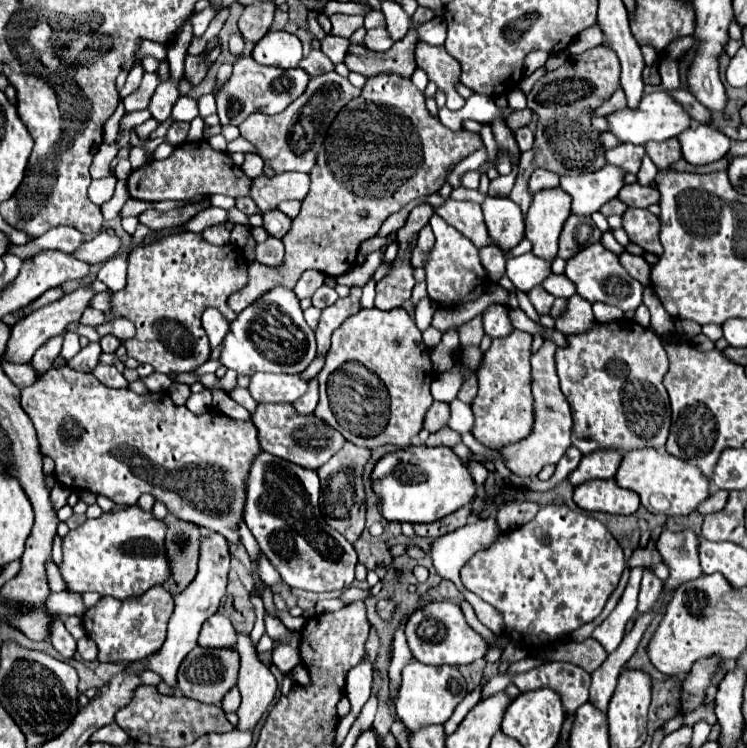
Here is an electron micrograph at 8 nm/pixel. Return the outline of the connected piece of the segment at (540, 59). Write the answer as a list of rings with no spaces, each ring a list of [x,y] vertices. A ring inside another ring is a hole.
[[[535,50],[529,53],[524,60],[523,74],[530,76],[538,68],[545,65],[549,56],[549,53],[542,50]]]

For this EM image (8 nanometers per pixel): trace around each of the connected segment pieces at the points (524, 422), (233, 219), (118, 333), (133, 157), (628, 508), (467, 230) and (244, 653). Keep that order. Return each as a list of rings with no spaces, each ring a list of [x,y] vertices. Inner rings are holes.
[[[511,331],[491,343],[483,365],[477,373],[479,391],[471,403],[475,423],[471,433],[489,449],[499,449],[507,443],[521,441],[533,431],[533,393],[531,393],[531,333]]]
[[[237,207],[229,209],[229,225],[245,225],[251,231],[251,223],[249,223],[247,215],[243,211],[239,211]]]
[[[117,318],[110,323],[110,326],[97,326],[97,331],[104,335],[114,335],[118,340],[127,340],[135,335],[134,324],[125,318]]]
[[[137,145],[137,147],[131,147],[131,153],[129,153],[129,161],[131,161],[133,169],[137,169],[137,167],[145,165],[145,163],[147,163],[147,151],[145,151],[141,145]]]
[[[591,479],[575,487],[573,501],[585,511],[631,515],[639,509],[639,495],[623,489],[615,479]]]
[[[447,199],[443,207],[433,207],[433,213],[453,225],[457,231],[461,231],[475,247],[481,249],[487,245],[495,245],[495,241],[487,233],[481,205],[473,201]]]
[[[237,635],[237,653],[241,657],[237,683],[241,691],[241,705],[237,709],[239,721],[235,729],[251,731],[275,699],[277,681],[269,667],[257,659],[257,653],[247,635]]]

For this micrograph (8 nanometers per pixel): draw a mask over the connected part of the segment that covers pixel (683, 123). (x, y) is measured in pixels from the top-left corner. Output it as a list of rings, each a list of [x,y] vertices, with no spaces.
[[[653,91],[643,97],[643,103],[639,105],[639,111],[631,111],[629,107],[615,111],[613,115],[607,115],[609,131],[619,137],[621,143],[633,143],[633,145],[645,145],[647,141],[665,141],[671,137],[677,137],[683,129],[691,125],[689,113],[667,93],[667,91]]]

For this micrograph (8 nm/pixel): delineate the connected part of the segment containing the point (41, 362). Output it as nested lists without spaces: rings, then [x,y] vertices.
[[[59,335],[59,337],[55,337],[55,339],[49,339],[49,343],[45,343],[45,345],[35,353],[31,365],[33,365],[37,377],[45,375],[45,373],[53,367],[55,359],[57,359],[57,355],[59,355],[59,351],[61,351],[61,343],[63,343],[63,337]]]

